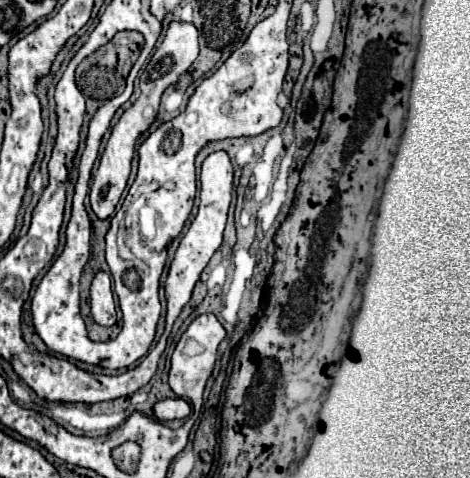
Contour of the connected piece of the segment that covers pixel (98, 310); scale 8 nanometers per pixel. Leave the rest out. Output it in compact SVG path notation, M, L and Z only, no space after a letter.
M98 271L90 287L92 317L98 325L116 325L116 303L112 291L112 279L106 271Z

